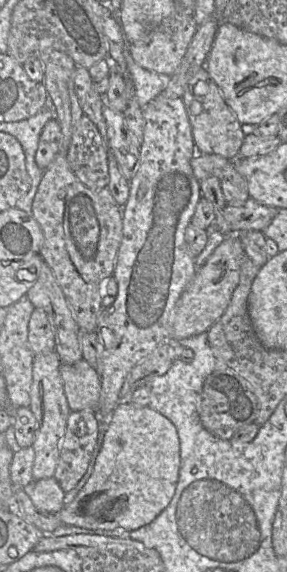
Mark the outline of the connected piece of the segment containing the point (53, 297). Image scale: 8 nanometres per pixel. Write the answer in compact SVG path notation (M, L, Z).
M43 261L36 270L36 279L25 295L35 309L42 309L55 333L55 349L62 363L74 364L82 360L81 328L73 318L64 293L52 270Z

